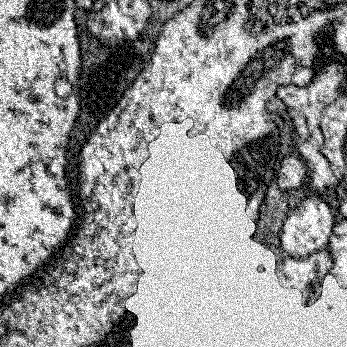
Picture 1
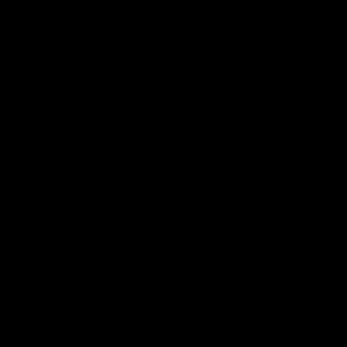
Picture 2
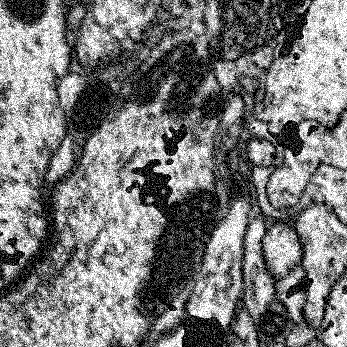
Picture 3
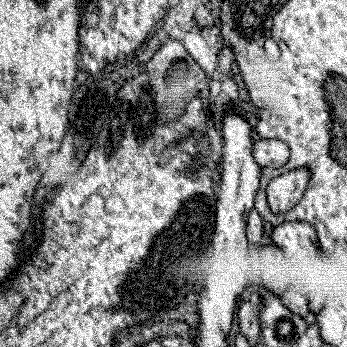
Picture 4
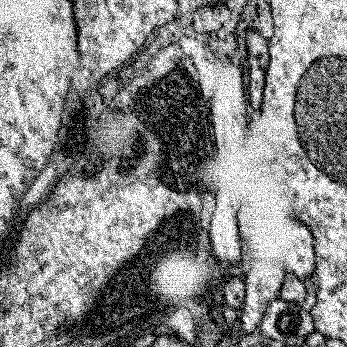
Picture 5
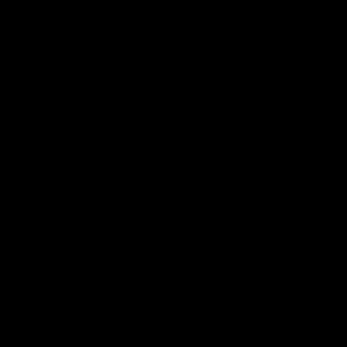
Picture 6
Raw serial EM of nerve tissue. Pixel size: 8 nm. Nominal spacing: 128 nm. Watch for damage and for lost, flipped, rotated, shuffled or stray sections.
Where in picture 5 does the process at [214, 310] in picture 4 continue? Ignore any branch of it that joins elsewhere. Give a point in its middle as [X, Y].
[229, 114]

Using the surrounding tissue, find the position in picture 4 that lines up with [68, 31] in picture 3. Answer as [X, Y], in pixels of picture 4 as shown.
[81, 25]

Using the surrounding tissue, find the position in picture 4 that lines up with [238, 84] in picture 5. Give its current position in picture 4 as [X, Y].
[238, 88]

